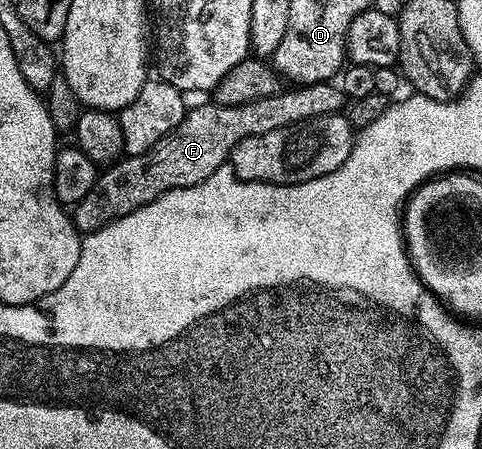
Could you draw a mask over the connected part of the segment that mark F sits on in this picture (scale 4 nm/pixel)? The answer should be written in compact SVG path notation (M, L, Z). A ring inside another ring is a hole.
M328 81L285 88L275 96L242 106L208 104L209 106L197 106L194 110L192 107L185 119L167 136L163 136L159 144L142 154L122 157L112 166L102 169L97 175L95 188L91 188L91 192L87 192L87 196L83 196L83 200L72 207L73 224L81 232L103 228L143 208L143 204L153 202L163 192L194 186L207 180L207 176L211 176L215 168L230 161L237 142L251 136L263 136L263 132L275 132L275 128L294 126L308 118L338 113L346 102L345 95L339 92L337 85Z

